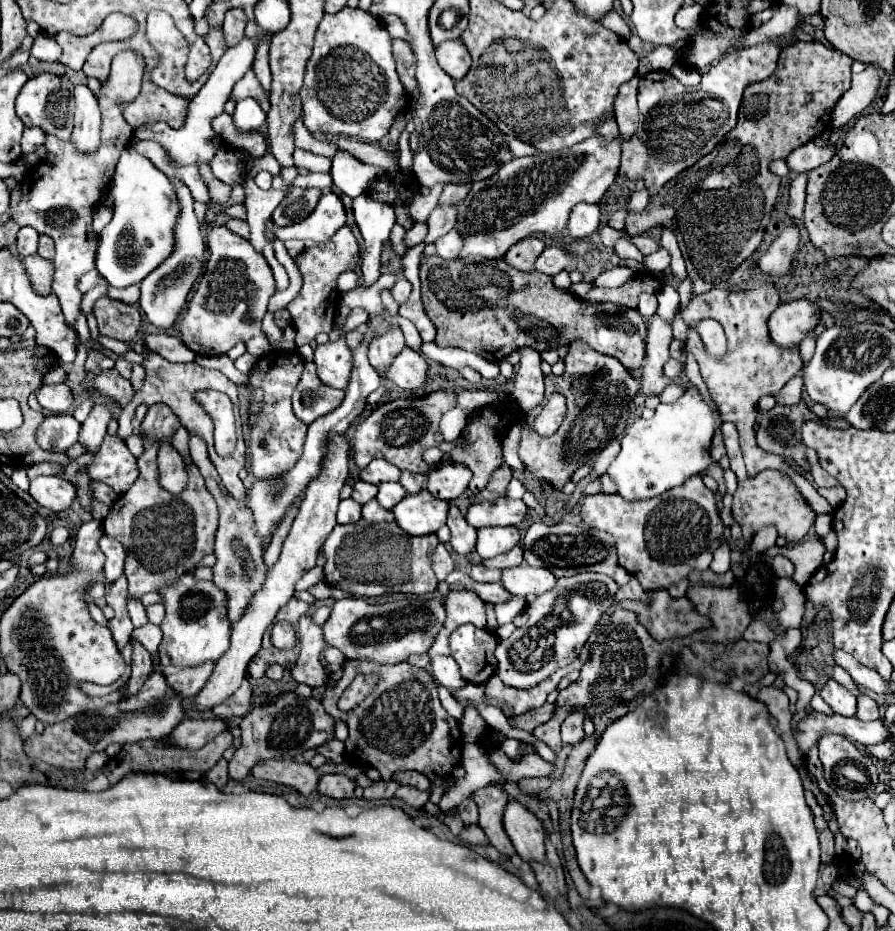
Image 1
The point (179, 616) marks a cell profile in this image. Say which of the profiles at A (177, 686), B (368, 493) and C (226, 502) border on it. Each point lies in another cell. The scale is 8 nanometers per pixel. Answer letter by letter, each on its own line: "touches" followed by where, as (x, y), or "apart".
A: touches (192, 666)
B: apart
C: touches (225, 600)

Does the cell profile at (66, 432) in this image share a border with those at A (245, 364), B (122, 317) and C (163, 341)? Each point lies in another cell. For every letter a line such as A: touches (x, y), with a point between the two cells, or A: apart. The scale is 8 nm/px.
A: apart
B: apart
C: apart

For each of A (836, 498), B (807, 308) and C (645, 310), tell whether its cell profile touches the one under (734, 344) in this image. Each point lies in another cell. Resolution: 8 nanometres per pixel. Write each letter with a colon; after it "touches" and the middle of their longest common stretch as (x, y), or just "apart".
A: touches (824, 498)
B: touches (771, 337)
C: apart

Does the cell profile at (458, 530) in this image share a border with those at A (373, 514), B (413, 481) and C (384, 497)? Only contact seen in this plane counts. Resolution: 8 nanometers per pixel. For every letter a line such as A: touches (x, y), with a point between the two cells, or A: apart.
A: apart
B: apart
C: apart

